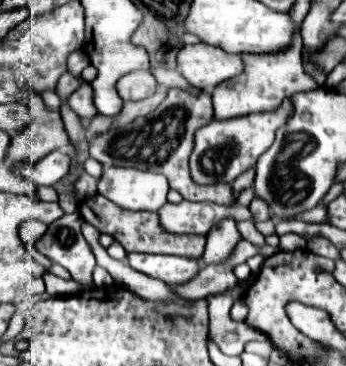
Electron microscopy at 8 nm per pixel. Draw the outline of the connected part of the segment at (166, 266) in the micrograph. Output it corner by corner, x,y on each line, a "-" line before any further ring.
128,253
128,263
132,269
160,279
168,285
180,285
190,281
198,273
198,261
176,257
176,255
148,255
148,253

